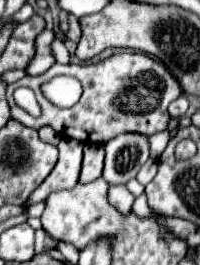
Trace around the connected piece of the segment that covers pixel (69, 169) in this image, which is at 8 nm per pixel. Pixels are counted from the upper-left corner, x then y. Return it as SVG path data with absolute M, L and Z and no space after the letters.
M61 137L59 141L59 161L55 169L47 175L47 179L31 193L29 201L43 201L49 197L49 193L75 187L79 181L79 169L81 169L81 155L83 155L83 143Z

